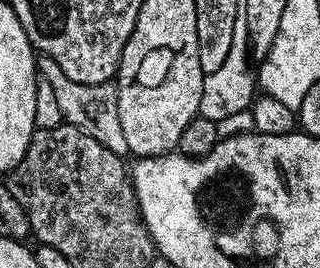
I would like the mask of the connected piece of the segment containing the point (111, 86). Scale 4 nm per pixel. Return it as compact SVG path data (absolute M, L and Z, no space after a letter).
M39 54L37 58L37 96L33 116L36 130L57 128L66 125L76 126L81 132L93 136L97 144L105 144L109 152L122 155L123 133L121 132L121 116L117 112L117 86L114 81L101 84L77 84L77 80L69 80L65 72L61 72L61 64L47 54Z

